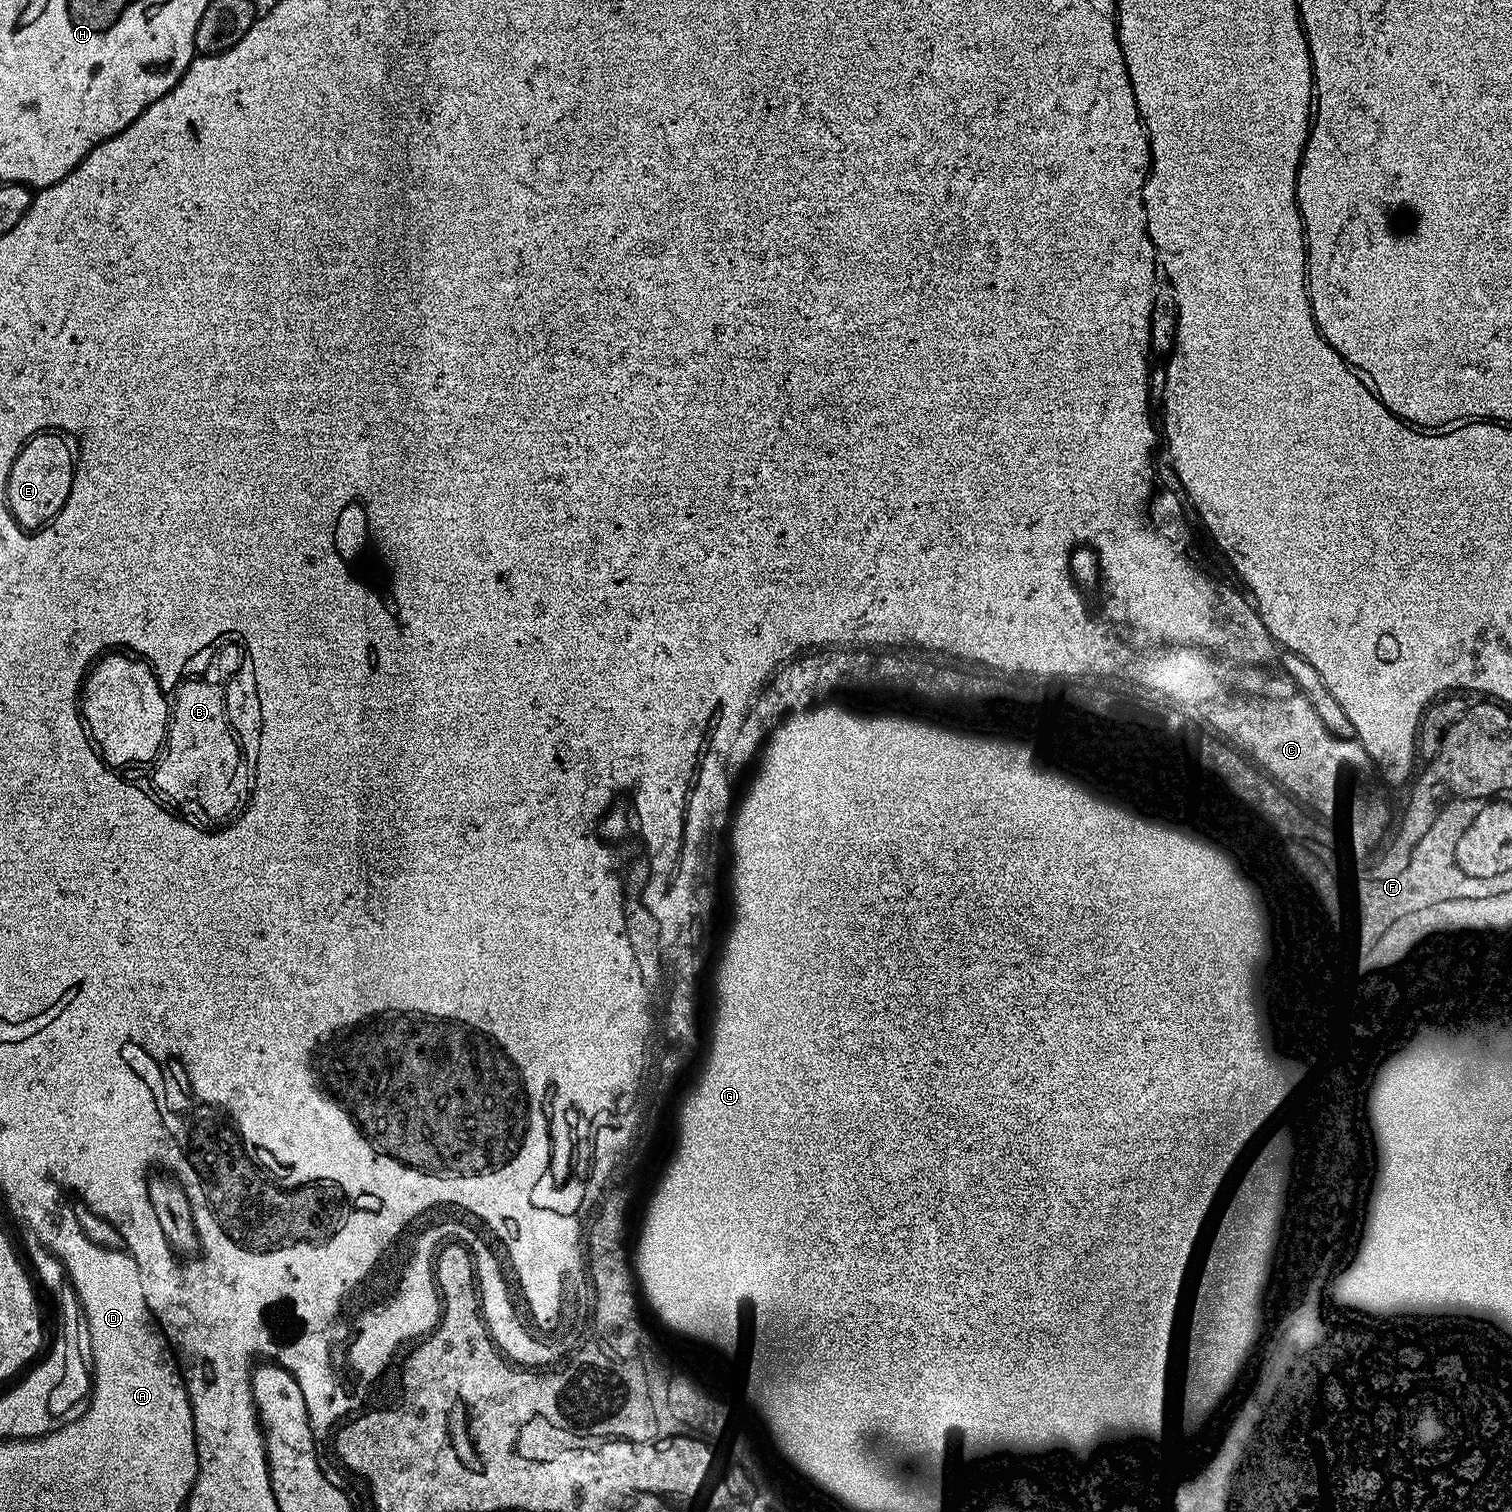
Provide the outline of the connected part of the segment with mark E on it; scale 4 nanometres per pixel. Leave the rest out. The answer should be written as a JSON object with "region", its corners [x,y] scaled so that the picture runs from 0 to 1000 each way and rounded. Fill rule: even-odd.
{"region":[[[24,284],[24,291],[17,292],[21,298],[15,298],[15,302],[2,313],[1,325],[4,327],[4,336],[7,337],[9,344],[13,346],[14,350],[24,351],[31,347],[38,340],[38,328],[37,331],[37,312],[44,315],[49,307],[47,298],[43,296],[42,290],[36,290],[36,284]],[[46,309],[46,312],[45,312]]]}

